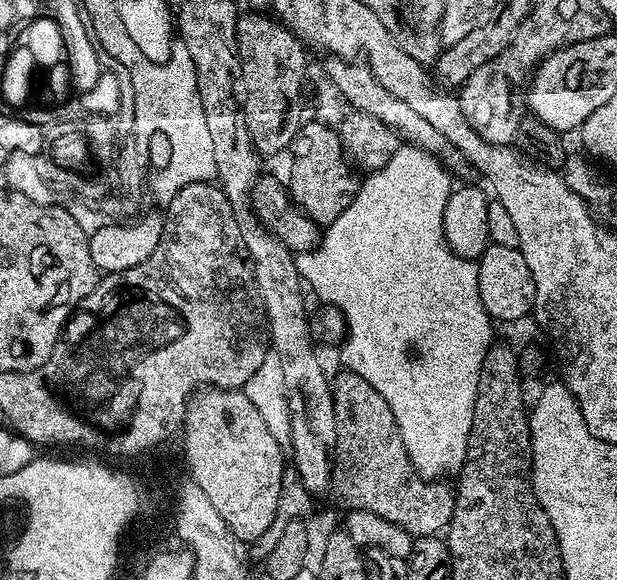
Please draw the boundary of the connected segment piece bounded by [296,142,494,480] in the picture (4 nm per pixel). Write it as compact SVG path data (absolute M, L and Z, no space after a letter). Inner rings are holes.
M401 143L400 148L394 150L394 158L390 158L386 166L382 166L377 172L369 172L363 177L350 206L346 206L346 210L342 210L342 214L338 214L338 218L334 218L334 222L323 229L320 243L311 252L301 252L296 256L296 265L303 283L311 291L312 288L316 291L318 299L324 300L320 302L338 308L344 314L346 339L342 344L344 349L340 352L341 358L344 359L343 367L349 372L366 378L366 382L370 382L370 386L374 386L374 390L378 390L382 398L386 398L386 406L390 406L398 422L398 430L410 454L410 462L416 473L427 480L448 478L444 476L455 477L460 467L464 465L466 446L470 442L470 426L474 418L474 402L478 394L478 374L482 370L482 358L486 358L488 348L494 343L494 336L492 336L494 320L483 308L482 298L479 296L478 263L453 254L444 237L443 218L446 214L446 202L452 191L454 191L454 177L439 157L416 145Z

